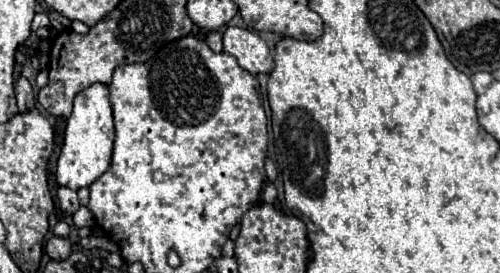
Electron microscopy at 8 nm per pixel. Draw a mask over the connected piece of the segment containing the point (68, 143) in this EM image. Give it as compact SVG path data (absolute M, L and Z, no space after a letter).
M92 84L76 94L74 110L66 122L64 144L58 158L56 180L60 186L78 190L82 186L90 186L98 176L102 176L112 158L112 142L114 142L114 122L112 122L112 106L108 98L108 86Z

